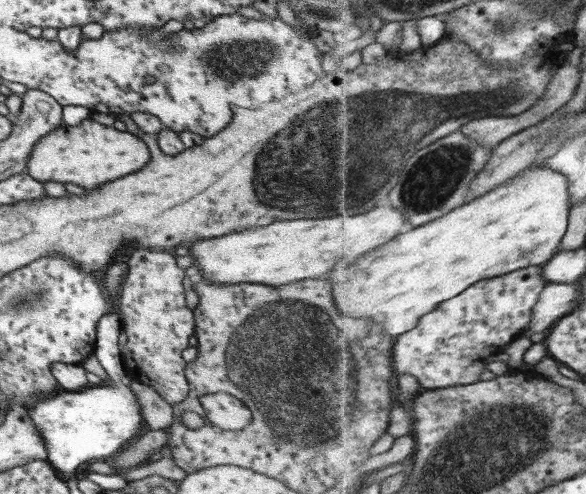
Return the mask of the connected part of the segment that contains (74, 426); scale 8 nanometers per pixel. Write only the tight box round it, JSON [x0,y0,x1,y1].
[26,312,144,478]

